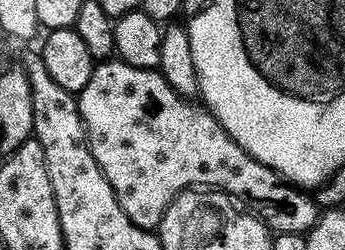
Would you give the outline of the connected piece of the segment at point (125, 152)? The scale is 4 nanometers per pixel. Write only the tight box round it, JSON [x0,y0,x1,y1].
[77,58,321,234]

